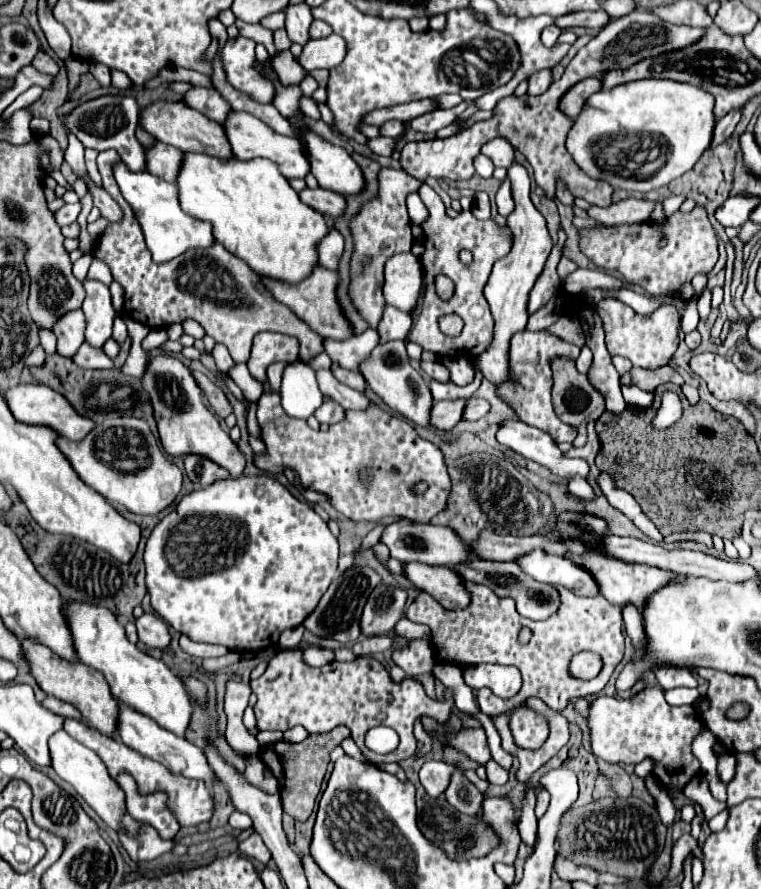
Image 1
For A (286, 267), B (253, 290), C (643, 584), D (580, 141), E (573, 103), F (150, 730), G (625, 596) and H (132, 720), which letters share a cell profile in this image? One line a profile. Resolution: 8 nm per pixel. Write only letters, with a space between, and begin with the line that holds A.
A
B
C G
D
E
F H

